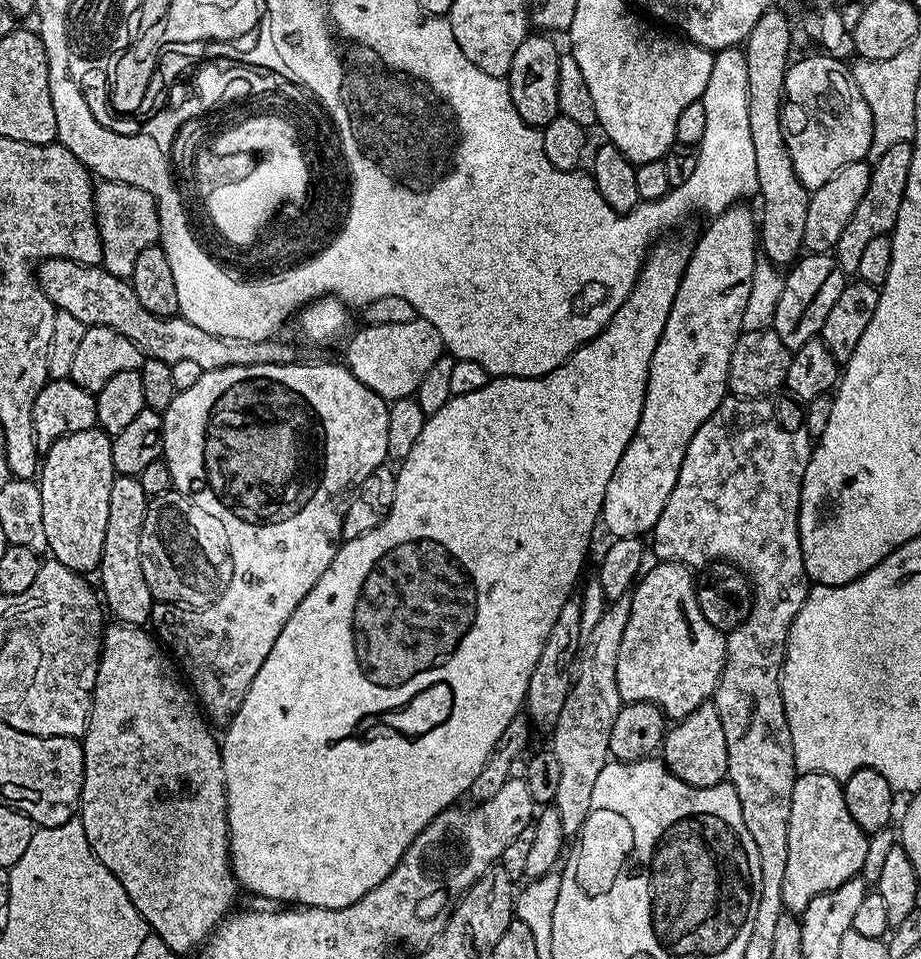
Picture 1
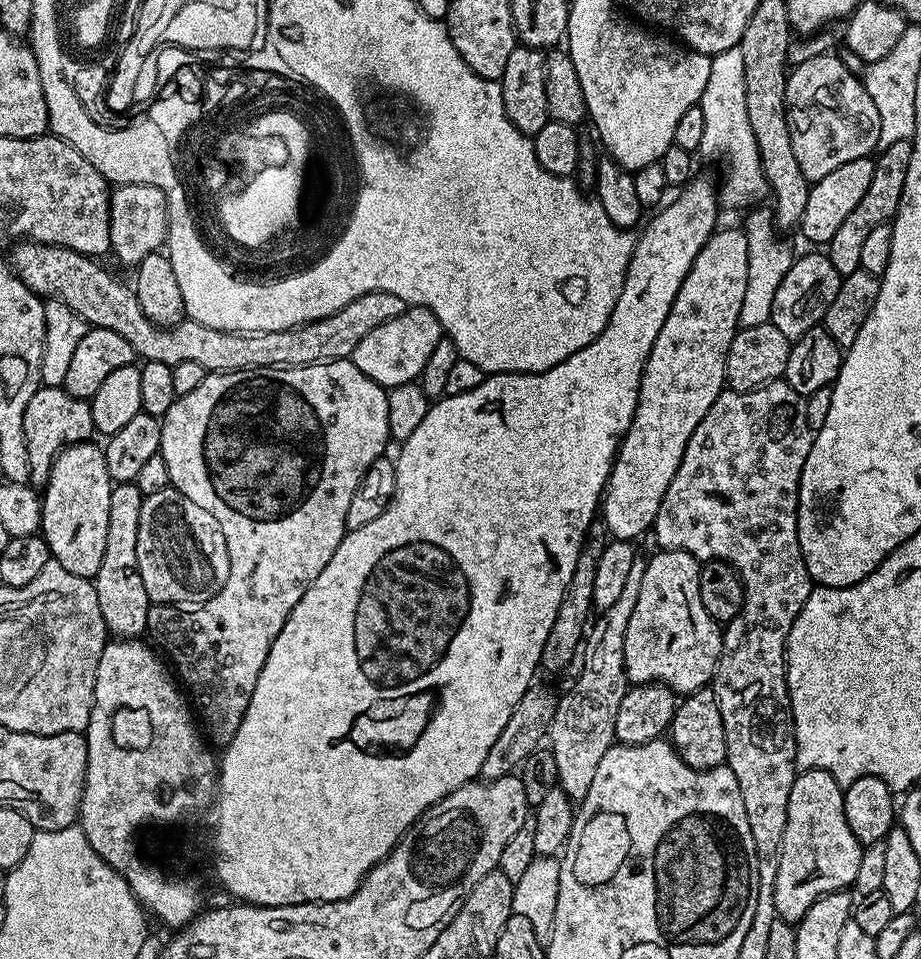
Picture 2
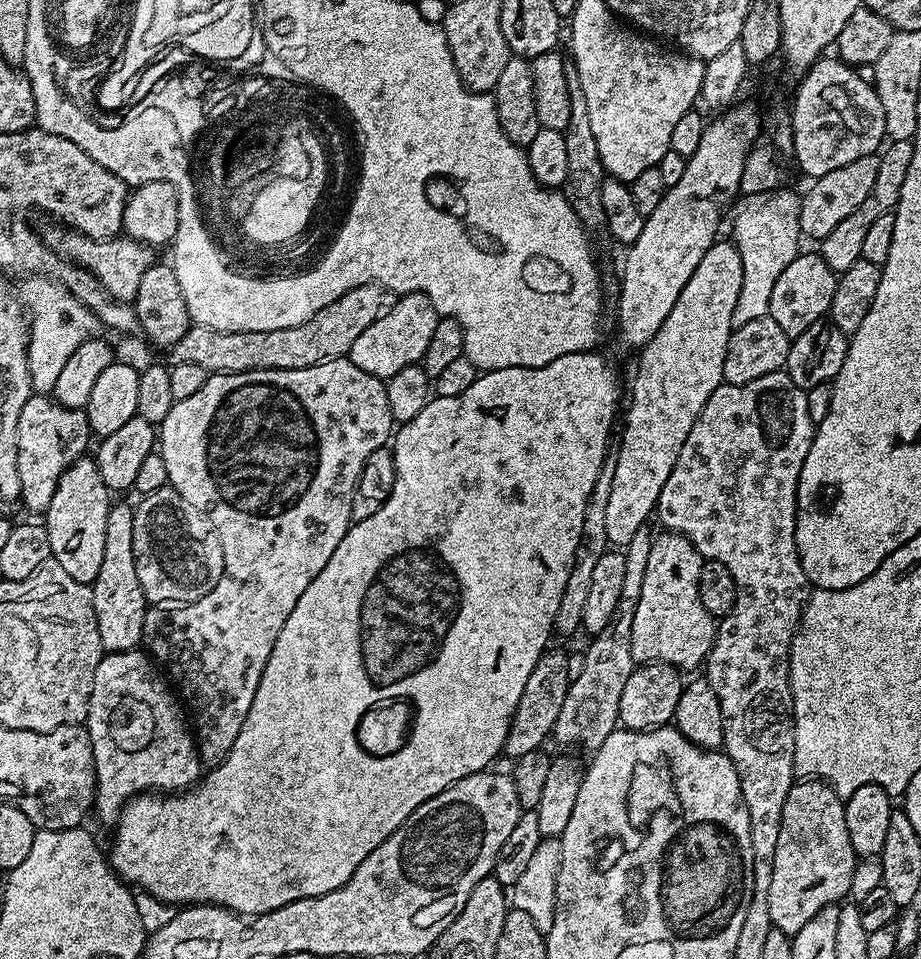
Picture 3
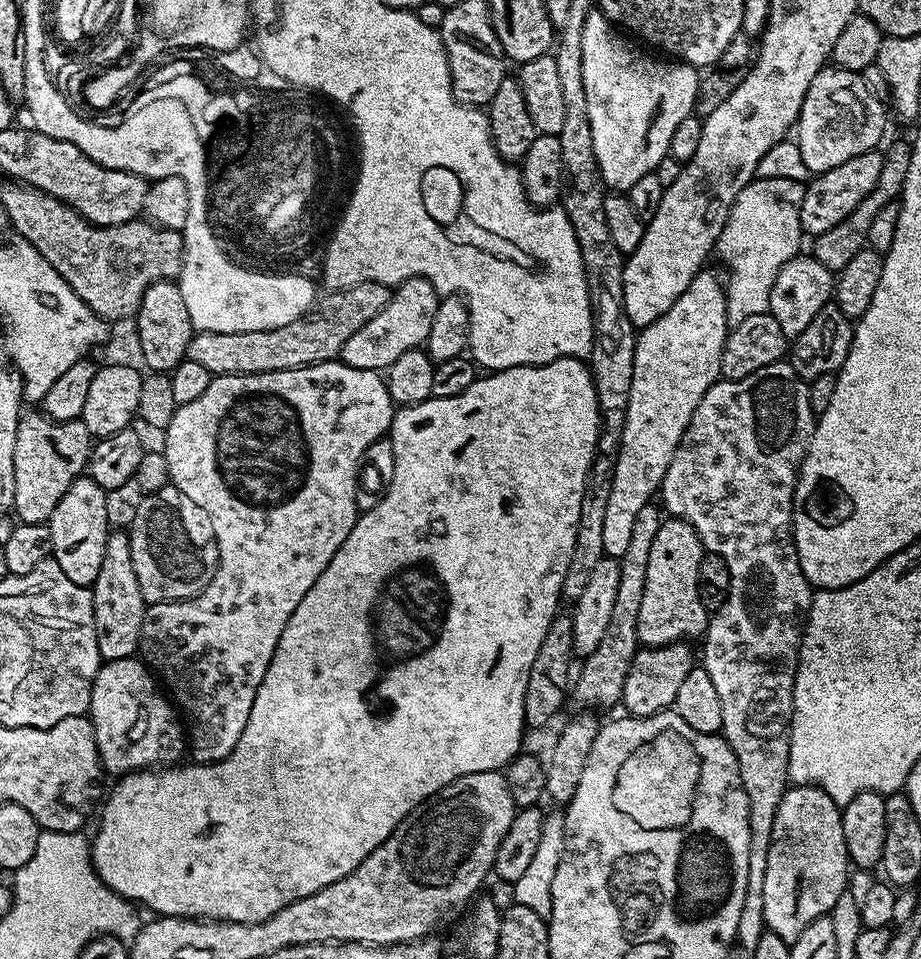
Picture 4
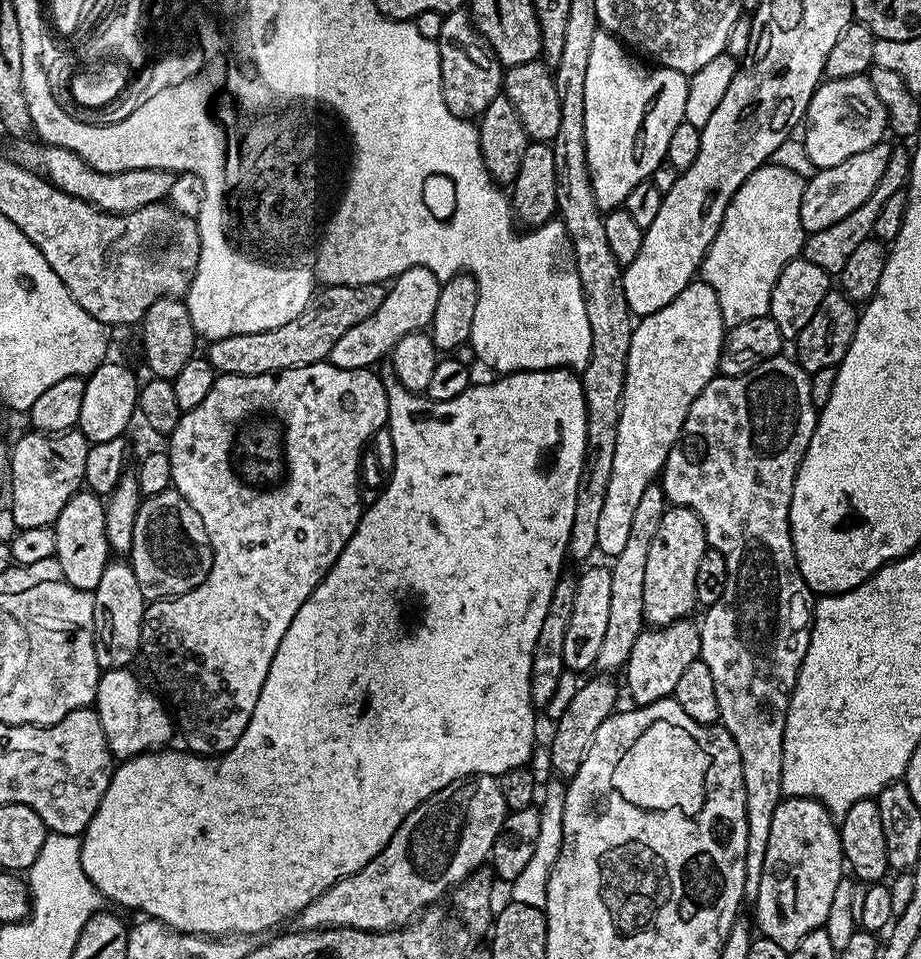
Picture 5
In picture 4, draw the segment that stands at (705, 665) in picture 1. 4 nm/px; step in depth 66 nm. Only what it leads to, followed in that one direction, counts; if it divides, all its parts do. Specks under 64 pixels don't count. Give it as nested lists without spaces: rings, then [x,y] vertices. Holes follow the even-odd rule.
[[[668,518],[663,521],[654,534],[654,542],[650,546],[650,562],[646,562],[646,590],[642,590],[642,610],[638,610],[637,641],[650,648],[662,648],[665,644],[691,641],[691,636],[703,637],[708,628],[710,614],[702,606],[698,598],[698,566],[706,554],[706,549],[700,543],[694,526],[685,520]]]

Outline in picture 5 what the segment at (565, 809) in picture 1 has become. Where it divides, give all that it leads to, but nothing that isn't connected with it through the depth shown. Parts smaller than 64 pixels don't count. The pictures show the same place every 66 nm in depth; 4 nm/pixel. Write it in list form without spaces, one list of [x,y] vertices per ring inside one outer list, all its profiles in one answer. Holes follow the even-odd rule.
[[[654,482],[646,486],[630,525],[626,547],[622,550],[622,554],[618,554],[611,561],[610,615],[606,617],[606,635],[602,638],[602,646],[598,650],[595,662],[595,667],[601,673],[616,674],[619,668],[621,671],[627,665],[630,650],[634,650],[634,642],[638,642],[638,634],[645,631],[642,585],[646,578],[646,558],[650,554],[650,542],[654,542],[654,534],[658,534],[662,514],[669,506],[664,489],[659,483]]]

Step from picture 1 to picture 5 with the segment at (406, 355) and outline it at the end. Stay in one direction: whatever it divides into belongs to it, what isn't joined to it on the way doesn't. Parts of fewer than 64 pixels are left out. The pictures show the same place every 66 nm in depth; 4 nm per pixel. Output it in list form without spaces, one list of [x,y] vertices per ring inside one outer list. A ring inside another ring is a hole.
[[[414,266],[407,268],[402,274],[387,285],[382,306],[360,328],[360,340],[356,348],[346,354],[346,364],[356,364],[360,368],[371,369],[380,359],[387,357],[406,334],[427,329],[434,318],[434,310],[438,307],[438,294],[442,281],[429,268]]]

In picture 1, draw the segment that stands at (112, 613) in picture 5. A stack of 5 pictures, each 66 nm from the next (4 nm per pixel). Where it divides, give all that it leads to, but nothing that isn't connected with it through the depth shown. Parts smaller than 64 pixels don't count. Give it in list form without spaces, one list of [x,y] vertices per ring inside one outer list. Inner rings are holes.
[[[116,475],[112,479],[110,514],[106,514],[106,542],[102,542],[98,588],[107,611],[111,615],[113,612],[116,615],[113,617],[122,624],[144,626],[152,619],[154,601],[150,594],[150,586],[146,586],[146,574],[142,574],[140,557],[142,522],[146,522],[149,499],[146,490],[142,490],[142,482],[137,477]]]

